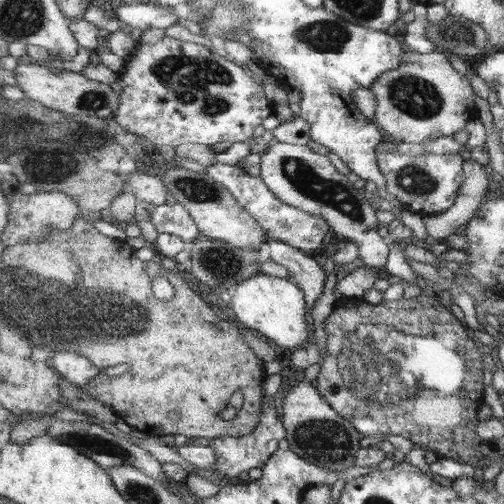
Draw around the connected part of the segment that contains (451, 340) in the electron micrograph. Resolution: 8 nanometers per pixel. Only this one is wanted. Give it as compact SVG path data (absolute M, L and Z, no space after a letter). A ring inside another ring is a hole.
M425 294L410 299L383 301L381 304L371 304L363 297L354 295L351 298L342 297L324 323L326 333L329 334L326 344L327 356L323 358L314 382L318 392L331 407L340 416L345 417L345 420L352 422L363 436L381 438L397 434L413 441L415 448L424 446L438 458L457 460L475 468L493 452L494 446L490 441L484 440L479 436L479 432L475 432L479 424L483 424L479 408L483 408L483 393L487 392L487 384L483 384L485 351L476 341L475 333L471 332L464 322L455 318L449 308ZM391 358L401 364L401 374L397 368L393 370L393 366L377 364L377 368L387 368L387 372L381 374L379 382L369 386L369 366L375 362L393 362Z

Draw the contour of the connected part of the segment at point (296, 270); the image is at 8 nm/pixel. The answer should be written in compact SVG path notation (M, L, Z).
M269 236L268 247L270 248L270 260L289 270L289 280L294 281L306 293L308 310L311 312L317 298L323 294L327 274L323 266L311 257L286 242L281 242L275 237Z

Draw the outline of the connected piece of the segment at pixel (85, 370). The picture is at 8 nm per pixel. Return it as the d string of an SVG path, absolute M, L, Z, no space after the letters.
M63 351L52 354L49 361L63 379L82 387L99 375L99 368L91 363L89 358L75 352Z

